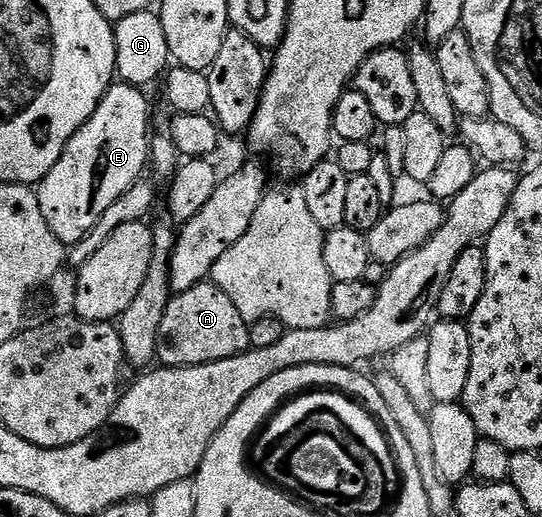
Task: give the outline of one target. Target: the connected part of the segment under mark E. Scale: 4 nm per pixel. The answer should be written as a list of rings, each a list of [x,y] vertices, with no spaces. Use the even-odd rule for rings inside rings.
[[[125,84],[111,85],[106,95],[100,100],[96,112],[87,122],[68,140],[60,160],[48,173],[42,177],[42,181],[37,183],[36,193],[40,200],[40,212],[44,212],[44,220],[48,220],[48,228],[56,232],[58,239],[67,246],[75,246],[88,232],[92,232],[92,227],[96,225],[96,220],[108,212],[108,207],[116,204],[132,184],[143,181],[145,170],[148,170],[150,160],[150,106],[146,103],[146,98],[141,89],[136,86]]]

